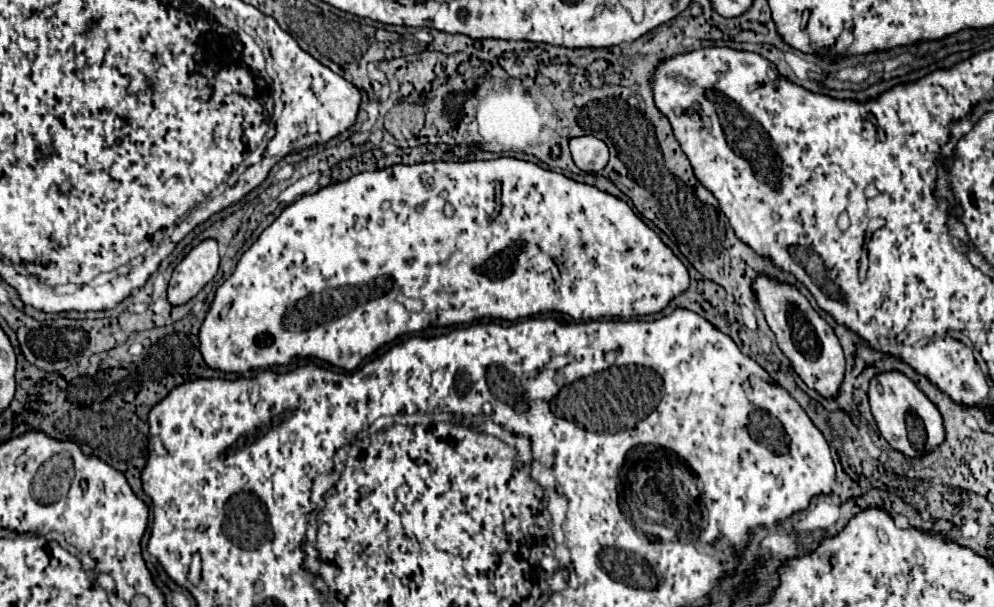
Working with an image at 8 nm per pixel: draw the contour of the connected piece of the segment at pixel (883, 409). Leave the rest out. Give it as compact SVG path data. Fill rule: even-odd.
M886 372L882 376L874 376L874 380L870 382L868 396L870 396L870 406L872 406L872 416L876 420L876 426L892 450L896 450L908 458L916 458L916 450L912 448L912 444L908 440L908 426L906 426L906 420L910 414L918 416L922 420L922 424L926 426L926 434L928 434L926 436L926 448L928 448L928 452L936 450L944 442L946 430L944 430L942 416L940 416L938 408L924 396L924 392L920 392L916 388L916 384L912 380L908 380L900 372Z

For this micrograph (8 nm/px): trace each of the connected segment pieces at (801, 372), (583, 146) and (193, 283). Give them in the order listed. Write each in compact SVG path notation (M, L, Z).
M758 276L756 284L754 284L754 292L762 306L768 326L776 334L778 346L790 358L796 374L804 380L804 384L808 388L816 390L820 396L824 396L828 400L838 398L838 392L840 392L840 386L844 380L844 372L846 372L846 362L844 362L842 346L840 346L834 330L830 328L830 324L818 312L814 312L810 302L794 286L776 282L768 276Z
M594 136L570 140L570 152L574 164L584 172L600 172L608 164L608 146Z
M204 240L196 246L172 272L168 286L168 302L182 306L190 302L218 272L218 244L216 240Z

